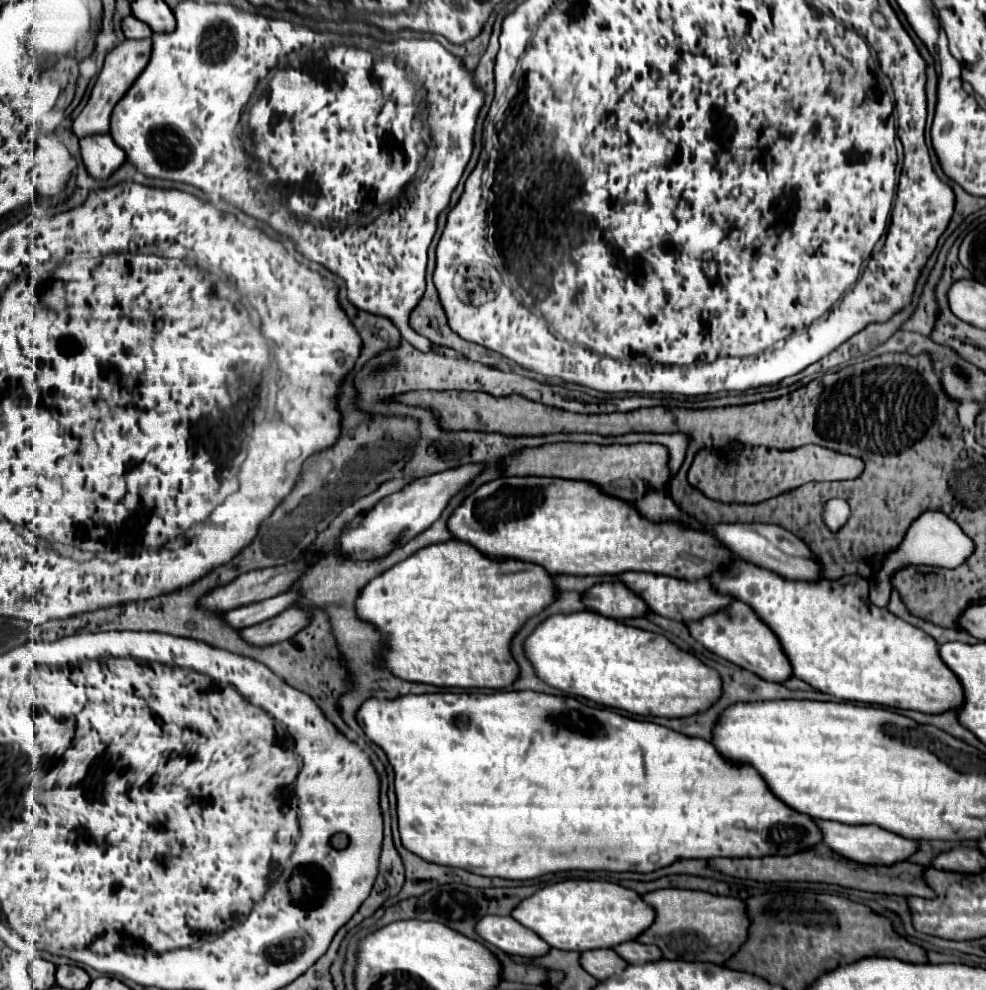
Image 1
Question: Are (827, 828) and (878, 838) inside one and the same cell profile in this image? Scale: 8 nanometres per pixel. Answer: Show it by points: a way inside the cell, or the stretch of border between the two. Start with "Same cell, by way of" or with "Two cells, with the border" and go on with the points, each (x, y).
Same cell, by way of (877, 838)

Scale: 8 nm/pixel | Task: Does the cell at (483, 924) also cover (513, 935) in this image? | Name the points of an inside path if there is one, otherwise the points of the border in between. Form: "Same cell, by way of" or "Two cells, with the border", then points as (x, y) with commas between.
Same cell, by way of (505, 921)

